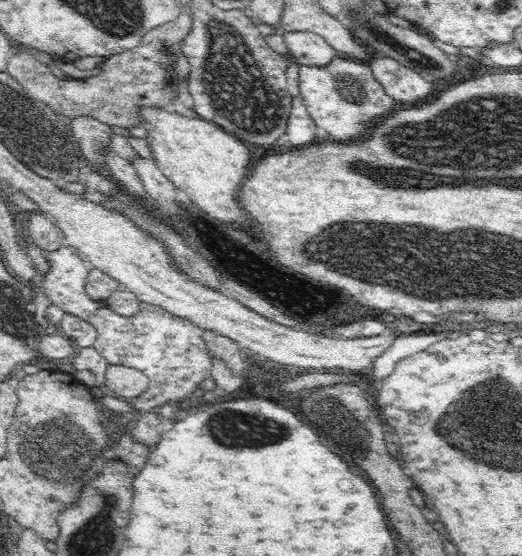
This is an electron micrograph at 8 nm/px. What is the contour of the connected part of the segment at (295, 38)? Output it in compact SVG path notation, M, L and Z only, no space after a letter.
M281 32L290 61L310 67L325 67L342 54L313 32Z

